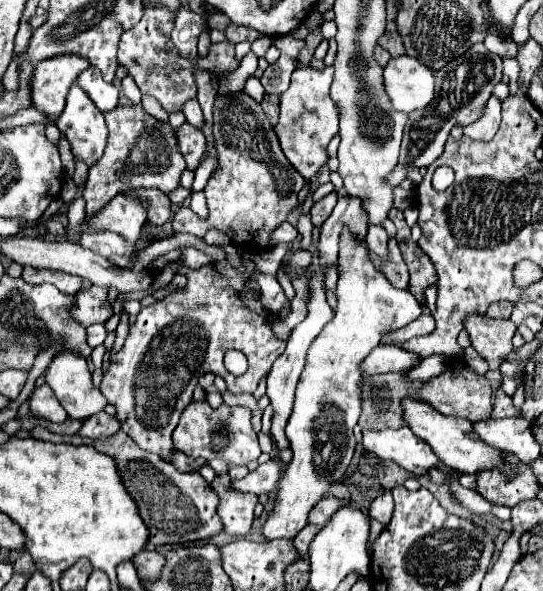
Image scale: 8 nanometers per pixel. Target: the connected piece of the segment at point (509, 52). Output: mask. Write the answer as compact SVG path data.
M488 33L486 35L486 39L484 39L484 47L492 53L498 53L500 57L516 57L516 43L514 41L508 41L508 45L500 39L500 37L496 37L496 35L492 35L492 33Z

